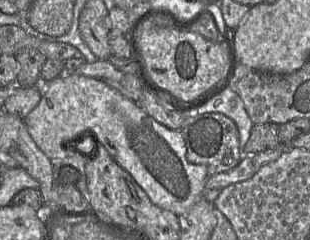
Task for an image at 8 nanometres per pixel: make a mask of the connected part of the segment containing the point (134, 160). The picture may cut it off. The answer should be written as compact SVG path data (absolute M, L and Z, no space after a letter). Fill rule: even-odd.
M64 73L50 82L42 82L42 89L38 105L23 119L23 122L37 147L48 159L51 161L64 159L69 149L78 152L78 147L87 144L80 149L80 153L85 155L85 151L89 148L96 148L97 144L100 144L114 161L132 176L156 206L181 216L203 197L208 178L207 169L202 165L188 162L186 145L180 130L171 130L161 125L136 102L95 78ZM80 136L87 137L74 144L73 141Z

